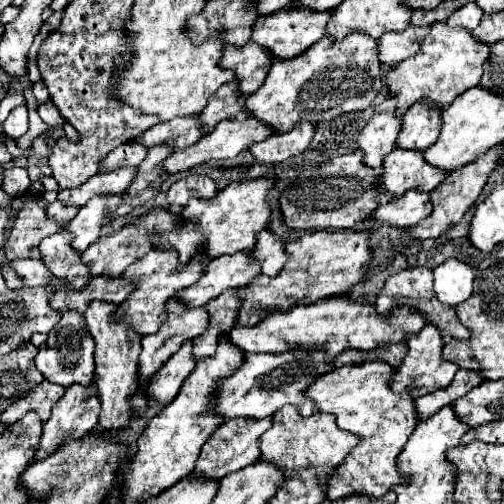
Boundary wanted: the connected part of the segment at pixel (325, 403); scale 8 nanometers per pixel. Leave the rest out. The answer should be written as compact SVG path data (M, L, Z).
M368 359L354 365L332 369L314 379L306 389L306 395L314 401L314 409L320 413L332 413L340 429L356 435L358 445L344 457L326 481L326 497L342 499L354 493L368 497L382 497L400 481L406 481L396 469L396 457L410 437L410 429L416 427L418 417L414 399L410 393L396 395L390 389L390 377L394 369L380 361Z

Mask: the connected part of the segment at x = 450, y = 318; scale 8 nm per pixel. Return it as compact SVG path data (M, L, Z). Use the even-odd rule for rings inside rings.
M416 267L416 269L408 269L408 271L400 271L396 275L392 275L386 285L382 287L378 299L376 299L376 313L380 317L388 317L392 307L410 307L418 313L422 313L432 325L438 327L442 337L450 337L450 339L466 339L470 337L470 333L466 333L466 327L460 325L454 309L450 309L448 305L442 305L436 297L434 297L434 289L432 289L432 271L426 267Z

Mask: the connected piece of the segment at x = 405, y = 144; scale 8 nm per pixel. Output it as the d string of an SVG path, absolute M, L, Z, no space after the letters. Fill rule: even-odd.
M424 101L414 103L402 115L402 131L396 139L396 147L412 151L428 149L438 139L438 125L442 123L438 121L438 113L442 111Z

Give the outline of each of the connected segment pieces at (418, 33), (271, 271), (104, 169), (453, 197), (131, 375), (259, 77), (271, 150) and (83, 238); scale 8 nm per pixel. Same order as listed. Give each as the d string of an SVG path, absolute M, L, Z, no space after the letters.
M410 25L400 33L384 33L378 39L378 59L386 65L396 65L402 59L408 59L410 53L418 53L418 41L426 35L426 29Z
M268 229L258 233L256 247L250 251L250 257L254 257L260 263L262 275L274 277L280 273L282 263L286 263L286 253L282 249L282 239L276 239L276 235Z
M134 143L120 145L118 149L114 149L108 157L100 161L98 173L110 173L120 167L138 167L138 161L142 161L142 157L146 157L146 147L134 145Z
M502 145L490 149L488 153L484 153L482 157L478 157L476 161L472 161L470 165L464 165L462 169L456 169L454 173L446 175L446 181L442 181L442 185L438 185L432 191L432 195L430 195L432 213L424 221L420 221L418 225L414 225L414 227L408 229L410 237L414 237L414 239L436 239L444 231L448 231L452 225L456 225L464 217L464 213L474 205L474 201L478 199L478 195L480 195L482 187L486 185L490 173L498 167L498 163L500 163L498 157L500 155L502 155Z
M94 301L84 313L86 319L86 331L96 343L94 361L96 361L96 389L100 399L100 417L98 425L104 431L120 431L126 429L132 419L132 409L128 399L138 391L138 355L140 355L140 339L138 333L132 329L126 329L126 325L118 325L110 321L110 313L114 313L118 305L106 305L100 301Z
M246 43L242 49L224 47L218 65L222 69L234 71L234 79L238 81L238 93L246 97L262 85L272 61L266 49Z
M300 121L288 133L274 133L264 141L254 143L250 147L250 153L254 155L254 159L258 163L276 165L276 163L282 163L290 157L304 153L308 149L312 137L314 137L314 125Z
M110 195L110 197L94 197L90 203L86 203L76 217L66 225L66 231L74 235L72 249L84 251L90 243L94 243L102 229L102 217L120 205L122 195Z

